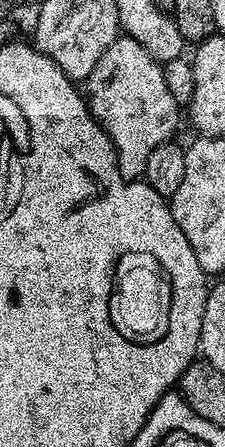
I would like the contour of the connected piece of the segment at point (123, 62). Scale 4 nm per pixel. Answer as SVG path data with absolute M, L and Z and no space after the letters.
M119 37L112 45L108 45L108 49L104 49L104 57L96 61L96 69L92 69L90 78L84 83L90 112L94 115L94 120L108 133L116 149L120 173L131 181L141 180L148 169L148 156L160 145L175 138L174 130L178 127L180 105L176 97L172 97L172 93L168 91L168 81L164 79L162 68L163 64L152 58L148 49L140 45L140 41Z

